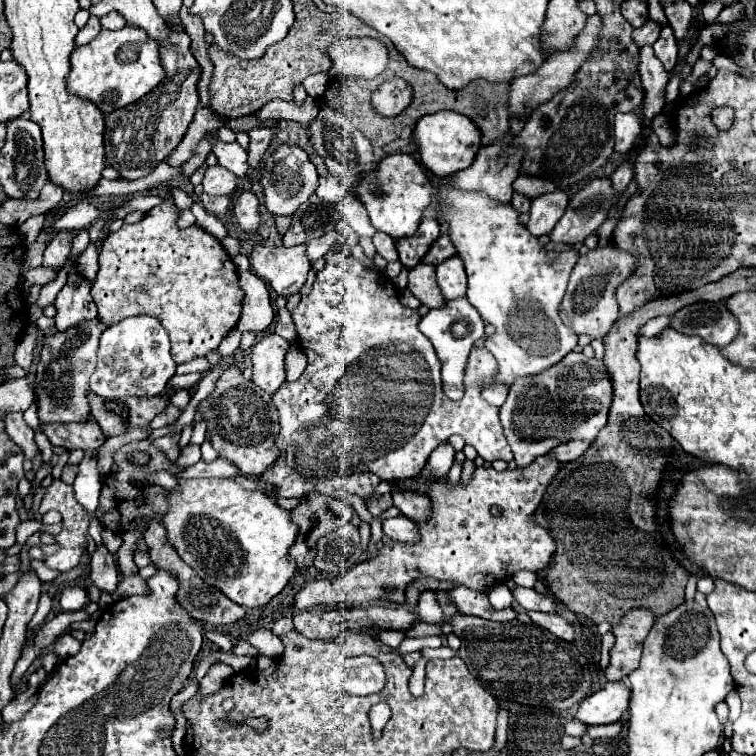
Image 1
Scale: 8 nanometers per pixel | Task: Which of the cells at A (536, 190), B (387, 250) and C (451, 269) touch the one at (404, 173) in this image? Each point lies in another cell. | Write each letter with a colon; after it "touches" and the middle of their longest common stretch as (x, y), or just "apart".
A: apart
B: touches (387, 234)
C: apart

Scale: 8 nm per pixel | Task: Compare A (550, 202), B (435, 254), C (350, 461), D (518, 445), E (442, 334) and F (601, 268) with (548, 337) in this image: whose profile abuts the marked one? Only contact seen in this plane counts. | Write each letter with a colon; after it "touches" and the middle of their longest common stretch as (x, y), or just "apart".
A: touches (529, 231)
B: touches (452, 241)
C: touches (495, 367)
D: touches (542, 370)
E: touches (475, 310)
F: touches (561, 301)

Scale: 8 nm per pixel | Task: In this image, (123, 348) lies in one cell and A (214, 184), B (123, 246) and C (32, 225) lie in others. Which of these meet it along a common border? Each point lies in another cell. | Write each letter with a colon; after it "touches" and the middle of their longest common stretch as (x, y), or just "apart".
A: apart
B: touches (161, 324)
C: apart

